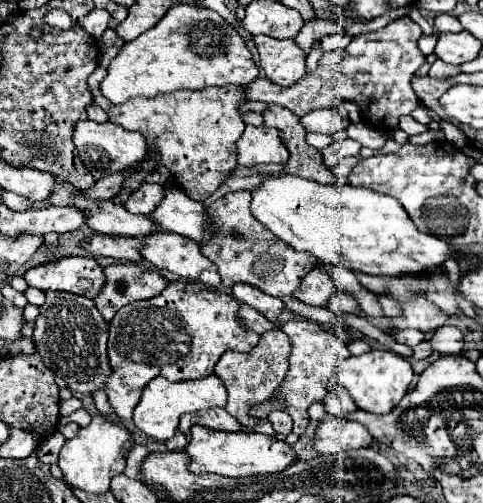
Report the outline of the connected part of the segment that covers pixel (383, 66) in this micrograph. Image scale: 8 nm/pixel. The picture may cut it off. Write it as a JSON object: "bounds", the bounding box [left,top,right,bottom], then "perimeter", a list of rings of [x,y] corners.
{"bounds":[246,17,426,129],"perimeter":[[[402,17],[374,33],[352,37],[344,51],[322,55],[318,69],[296,85],[280,87],[268,79],[256,79],[248,85],[246,95],[250,101],[282,105],[298,117],[304,117],[312,109],[332,107],[336,99],[346,97],[364,111],[364,119],[368,123],[374,123],[378,129],[390,129],[398,125],[402,115],[408,115],[418,107],[418,97],[412,89],[412,75],[426,61],[418,49],[420,37],[420,25],[410,17]]]}

